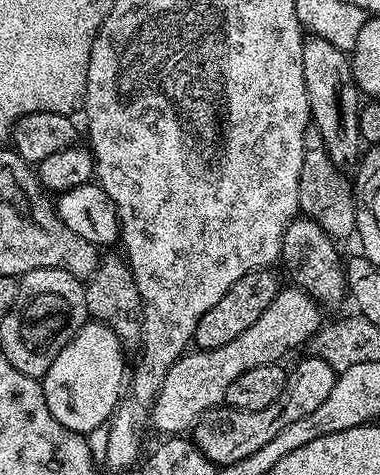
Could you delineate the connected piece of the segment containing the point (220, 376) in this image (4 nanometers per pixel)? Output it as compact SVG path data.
M283 287L256 323L244 334L232 338L216 350L190 350L174 361L164 386L160 386L154 407L150 409L149 423L162 434L186 434L211 408L219 407L228 394L228 386L255 366L279 363L293 348L305 345L318 333L324 323L323 309L302 288Z

